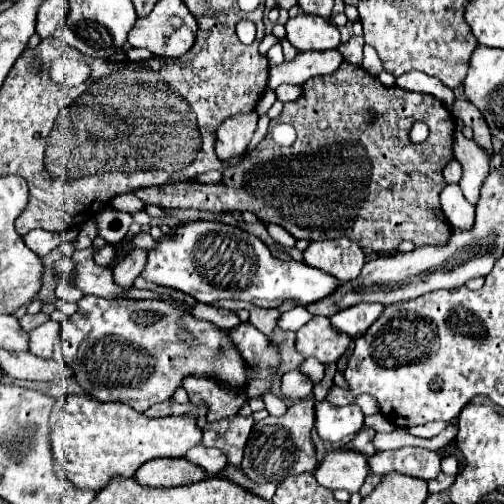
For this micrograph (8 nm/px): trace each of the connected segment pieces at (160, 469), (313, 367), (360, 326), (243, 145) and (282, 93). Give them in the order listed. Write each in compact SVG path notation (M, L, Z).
M162 457L146 461L134 475L138 483L148 487L176 487L176 485L188 485L196 483L208 477L200 465L192 465L188 459L174 459L174 457Z
M304 359L300 365L300 371L306 373L314 383L318 383L324 377L324 365L318 363L316 359Z
M364 303L364 305L354 305L352 309L344 309L344 313L336 313L336 317L330 317L330 321L338 331L356 337L358 333L364 333L380 317L382 311L384 305L380 303Z
M252 111L246 115L234 115L218 127L216 155L220 157L220 161L228 161L228 159L244 155L244 151L250 145L256 123L258 123L258 113Z
M280 85L278 89L276 89L276 97L280 99L280 101L294 101L294 99L298 99L298 95L300 95L300 87L298 85Z

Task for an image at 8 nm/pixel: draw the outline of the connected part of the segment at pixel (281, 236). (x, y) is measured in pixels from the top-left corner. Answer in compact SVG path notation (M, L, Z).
M268 225L268 233L274 237L276 243L280 243L282 247L294 247L296 245L296 237L292 237L288 231L280 229L278 225Z

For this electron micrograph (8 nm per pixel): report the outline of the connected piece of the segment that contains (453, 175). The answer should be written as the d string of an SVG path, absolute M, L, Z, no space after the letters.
M450 161L446 167L444 167L444 181L446 183L458 183L462 177L462 169L458 165L458 161Z

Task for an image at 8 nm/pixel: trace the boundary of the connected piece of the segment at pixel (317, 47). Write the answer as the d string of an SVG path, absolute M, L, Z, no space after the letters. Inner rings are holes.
M298 15L286 23L286 39L298 51L326 51L340 45L340 31L334 23L316 15Z

